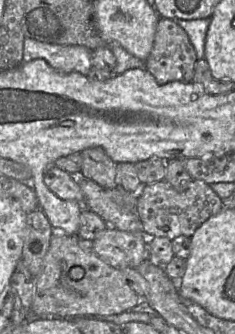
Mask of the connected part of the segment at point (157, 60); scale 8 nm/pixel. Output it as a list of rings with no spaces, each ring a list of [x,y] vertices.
[[[161,17],[145,68],[159,84],[192,82],[197,62],[186,31],[174,20]]]

